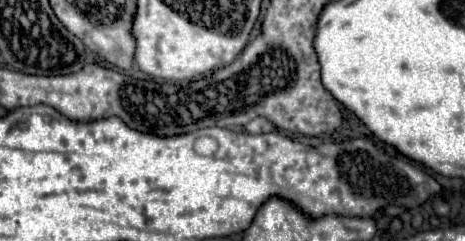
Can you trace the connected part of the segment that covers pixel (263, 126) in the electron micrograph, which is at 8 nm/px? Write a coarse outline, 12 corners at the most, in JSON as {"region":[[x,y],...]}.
{"region":[[255,118],[243,126],[243,132],[261,134],[275,128],[265,118]]}

